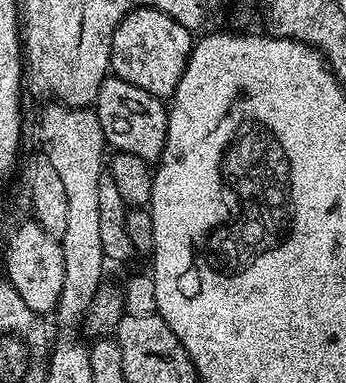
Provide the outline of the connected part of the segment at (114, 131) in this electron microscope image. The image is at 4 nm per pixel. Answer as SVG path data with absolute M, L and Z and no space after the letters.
M109 75L98 91L94 112L105 142L115 152L138 155L138 159L146 159L149 163L159 162L168 130L168 111L161 98L142 91L142 87L134 87L134 83L126 83L121 77Z

